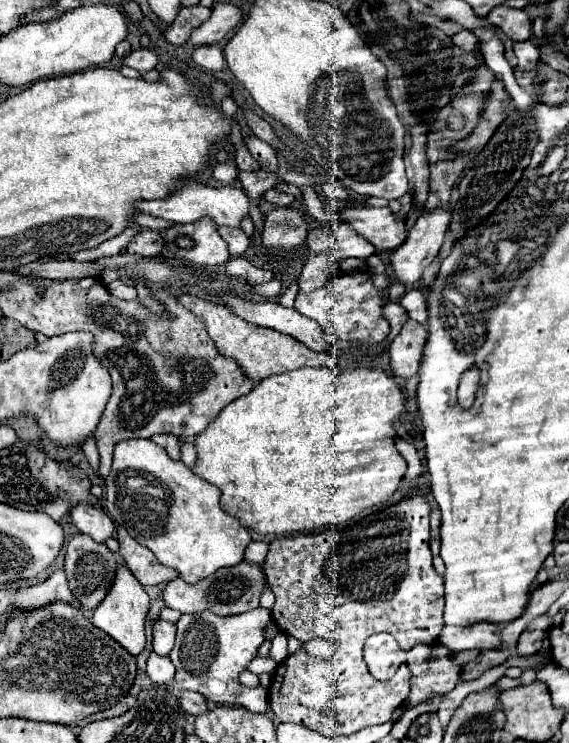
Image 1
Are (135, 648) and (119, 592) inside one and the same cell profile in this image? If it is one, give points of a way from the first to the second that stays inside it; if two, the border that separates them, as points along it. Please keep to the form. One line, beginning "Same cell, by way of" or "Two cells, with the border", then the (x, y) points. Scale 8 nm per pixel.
Same cell, by way of (135, 637)

